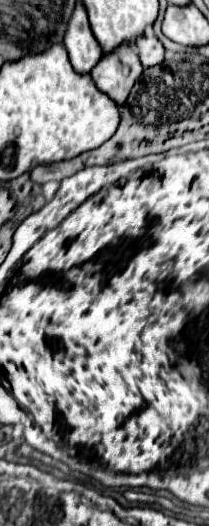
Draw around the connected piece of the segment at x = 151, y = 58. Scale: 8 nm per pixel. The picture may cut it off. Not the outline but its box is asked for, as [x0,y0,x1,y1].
[139,31,165,69]

